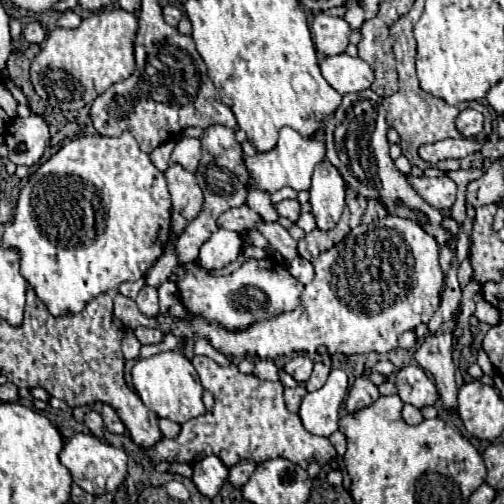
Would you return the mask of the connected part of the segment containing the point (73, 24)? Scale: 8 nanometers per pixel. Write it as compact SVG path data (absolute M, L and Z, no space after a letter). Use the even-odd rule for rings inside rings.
M73 10L63 12L63 14L59 16L59 20L57 20L57 26L61 26L61 28L77 28L79 24L81 24L81 18L79 18Z

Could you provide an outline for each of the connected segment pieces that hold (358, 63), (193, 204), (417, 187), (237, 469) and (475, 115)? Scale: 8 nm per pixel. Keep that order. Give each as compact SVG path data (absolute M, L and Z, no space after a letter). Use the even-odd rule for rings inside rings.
M349 54L329 56L321 60L321 74L323 78L339 92L361 92L371 88L373 84L373 70L361 58L351 58Z
M171 164L165 172L173 210L185 216L185 220L193 220L203 204L203 194L197 184L197 178L193 172L187 172L179 164Z
M405 176L409 180L409 184L413 186L413 190L433 208L437 210L451 210L451 206L455 204L455 196L457 196L457 186L451 178L441 176L441 178L427 178L427 176Z
M241 460L239 464L235 464L235 466L229 470L228 480L233 486L241 488L241 486L249 480L249 476L253 474L255 468L257 468L257 464L255 464L253 460Z
M467 108L467 110L459 112L455 124L457 124L457 130L461 136L477 136L483 130L483 116L481 116L481 112Z

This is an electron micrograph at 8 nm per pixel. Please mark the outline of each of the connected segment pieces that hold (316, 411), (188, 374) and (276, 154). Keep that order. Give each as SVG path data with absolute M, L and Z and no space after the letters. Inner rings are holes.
M331 368L329 378L323 388L315 392L307 392L299 416L303 426L317 436L331 436L337 432L339 422L339 410L347 396L347 374L341 368Z
M161 352L151 358L137 360L131 374L133 374L135 392L139 394L143 404L147 408L151 408L157 416L183 424L183 422L207 412L205 404L201 400L203 386L199 382L199 376L197 376L193 364L181 352Z
M283 128L279 132L279 142L273 150L269 152L257 152L253 158L245 158L245 166L253 178L251 188L275 192L283 186L291 186L293 190L309 190L311 186L311 174L313 168L325 160L325 138L323 130L317 130L313 136L305 138L299 132L293 132L289 128Z

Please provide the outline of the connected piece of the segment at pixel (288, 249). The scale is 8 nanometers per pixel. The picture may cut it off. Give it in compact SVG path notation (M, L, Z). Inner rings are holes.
M263 220L255 224L255 228L269 240L271 248L275 252L279 252L285 260L293 260L293 258L299 258L297 256L297 240L293 240L289 236L289 232L279 224L279 222L273 222L273 224L265 224Z

